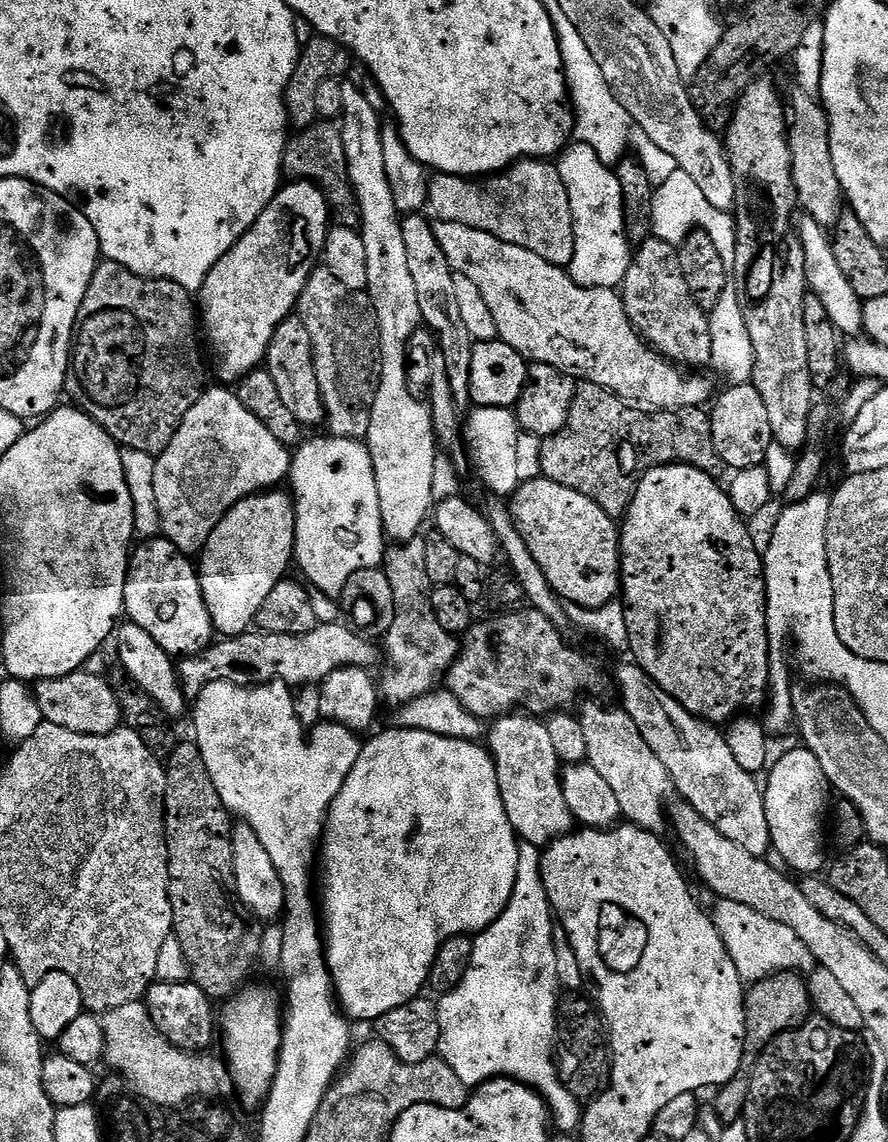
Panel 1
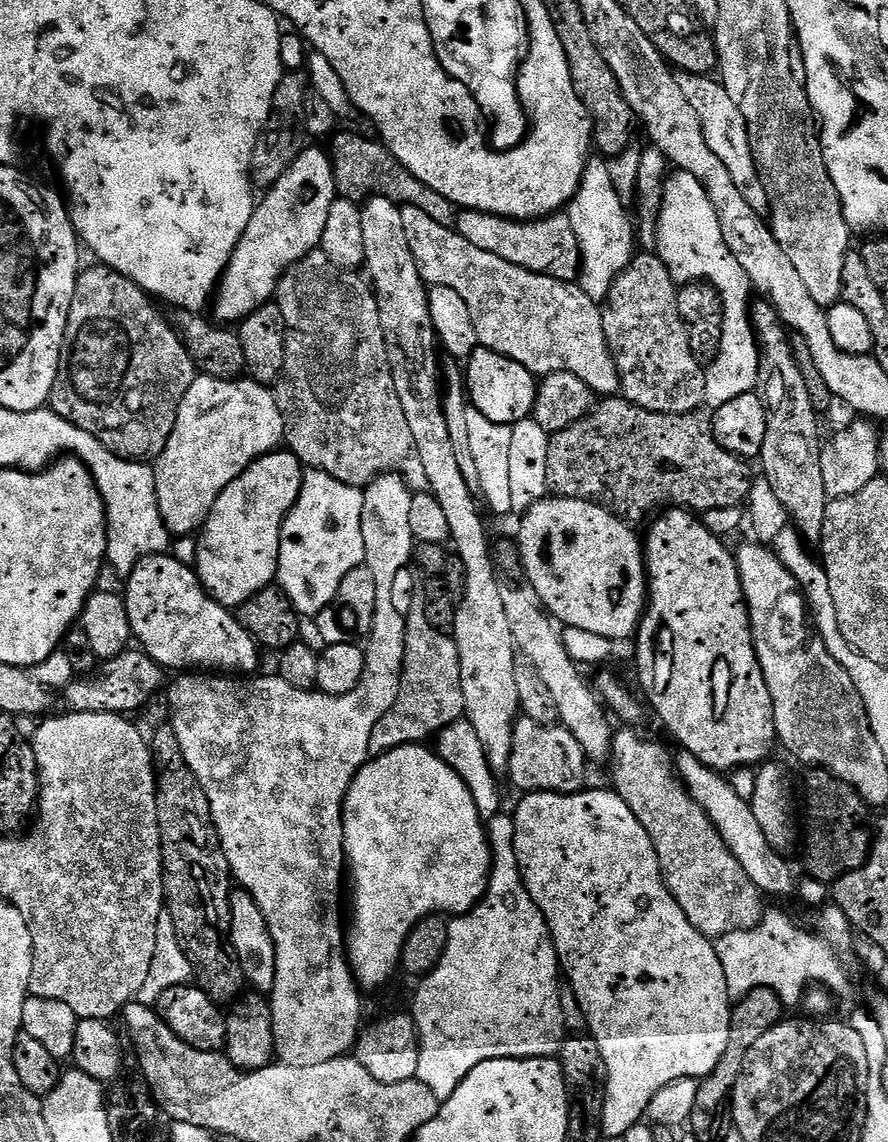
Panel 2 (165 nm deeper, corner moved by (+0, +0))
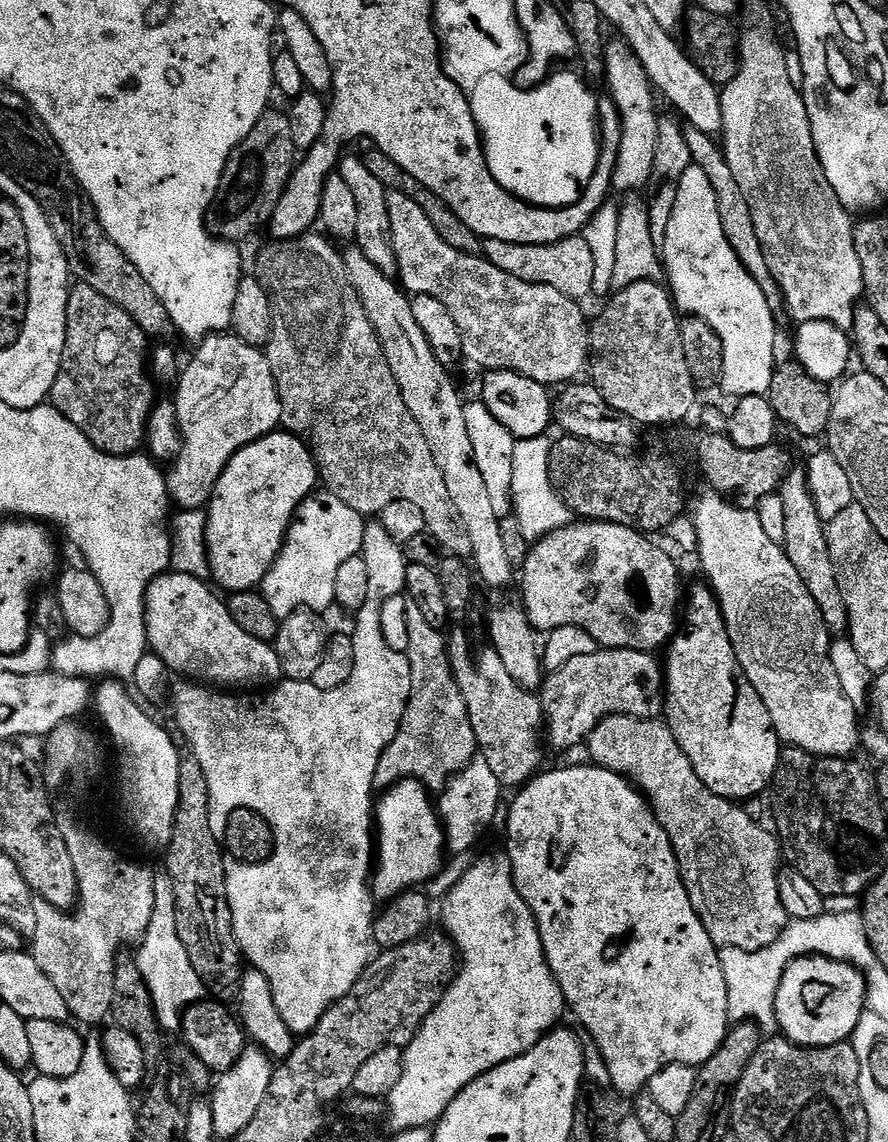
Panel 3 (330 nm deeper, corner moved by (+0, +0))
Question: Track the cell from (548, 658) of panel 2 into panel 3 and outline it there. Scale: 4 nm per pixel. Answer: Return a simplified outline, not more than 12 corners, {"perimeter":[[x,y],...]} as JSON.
{"perimeter":[[360,248],[346,274],[470,534],[479,583],[514,580],[465,397],[409,293]]}

